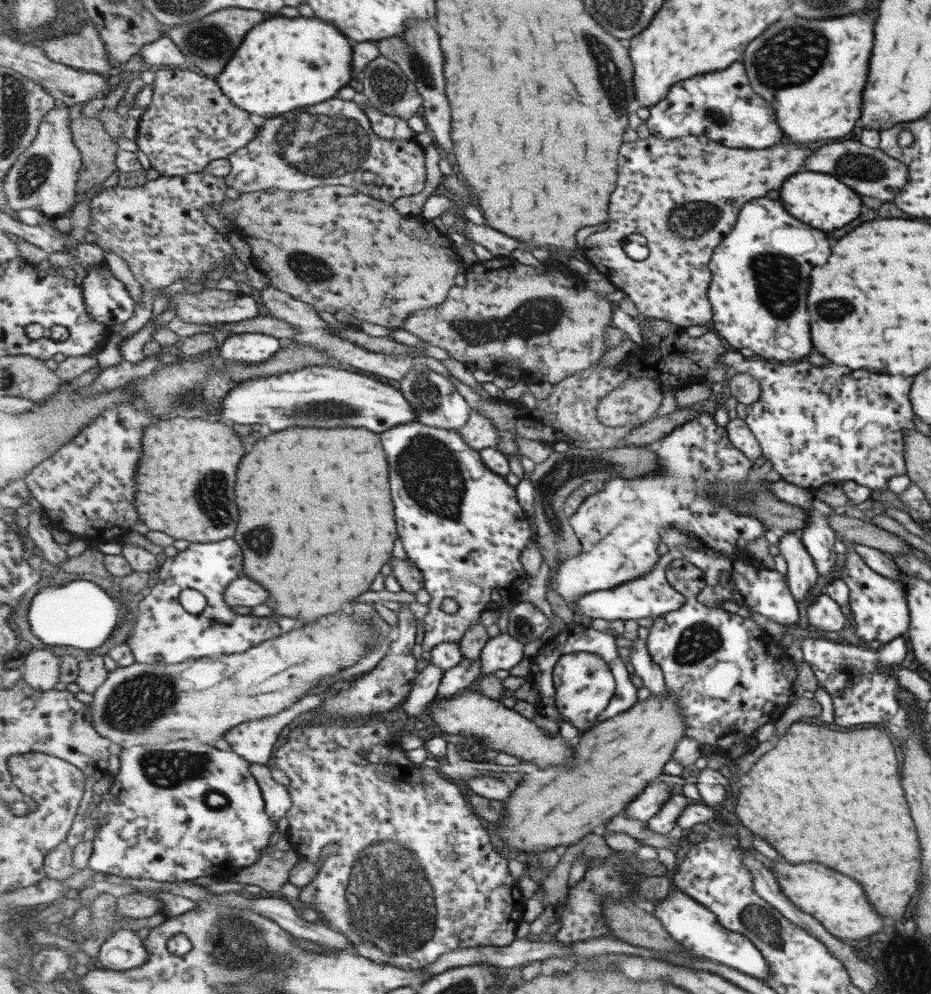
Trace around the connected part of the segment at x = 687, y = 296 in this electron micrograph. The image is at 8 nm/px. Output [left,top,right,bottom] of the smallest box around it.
[585,134,815,328]

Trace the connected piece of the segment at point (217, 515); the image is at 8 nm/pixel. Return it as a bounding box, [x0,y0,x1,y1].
[137,418,245,543]

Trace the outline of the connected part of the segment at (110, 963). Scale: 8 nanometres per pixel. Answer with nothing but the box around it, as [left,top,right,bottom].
[97,929,149,971]

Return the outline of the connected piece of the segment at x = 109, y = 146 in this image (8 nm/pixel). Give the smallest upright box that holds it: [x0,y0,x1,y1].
[72,117,120,197]

